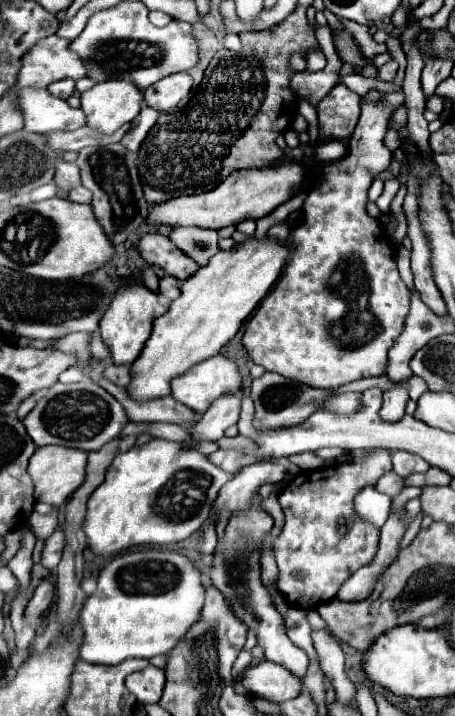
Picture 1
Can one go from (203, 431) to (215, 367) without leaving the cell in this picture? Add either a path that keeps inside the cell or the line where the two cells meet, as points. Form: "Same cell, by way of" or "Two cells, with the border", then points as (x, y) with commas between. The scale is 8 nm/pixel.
Two cells, with the border (200, 416), (203, 416), (205, 414), (205, 411), (207, 411), (207, 409), (220, 396), (226, 395), (228, 393), (238, 393), (242, 395)

